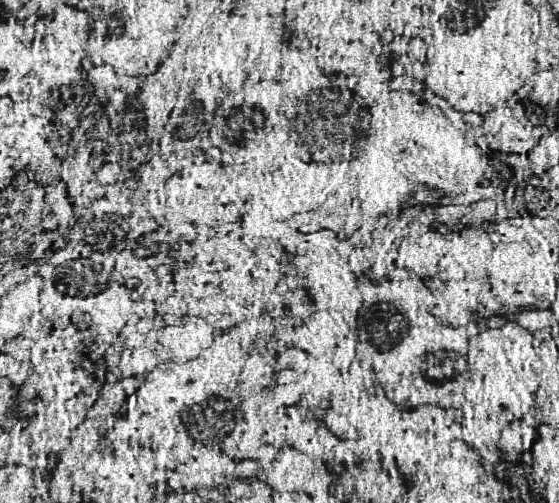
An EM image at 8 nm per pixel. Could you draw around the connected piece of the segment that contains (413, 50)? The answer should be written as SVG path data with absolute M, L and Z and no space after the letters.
M414 35L410 37L410 43L408 43L408 51L406 51L414 61L424 61L424 55L426 55L426 43L422 41L420 35Z

